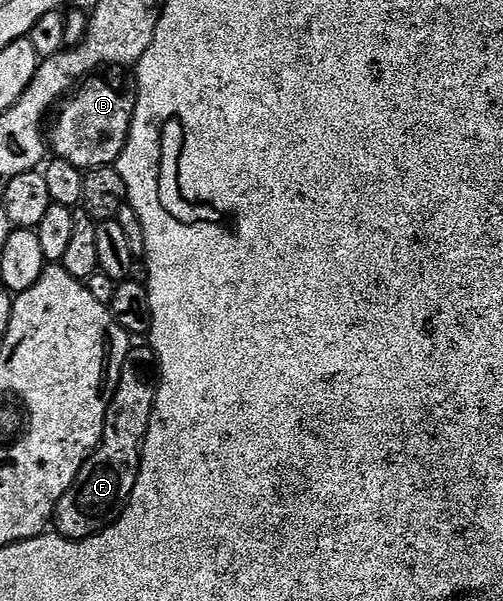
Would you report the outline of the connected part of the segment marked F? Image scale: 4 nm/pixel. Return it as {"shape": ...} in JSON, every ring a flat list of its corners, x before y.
{"shape":[[148,347,129,348,118,387,106,411,100,445,92,452,90,459,86,459,82,471,78,471,74,483,56,504,54,529,61,537,81,541,107,529,120,518,120,512,134,491,134,483,138,483,140,456,144,453,146,431,150,427,150,415,154,411,157,384,156,354]]}

